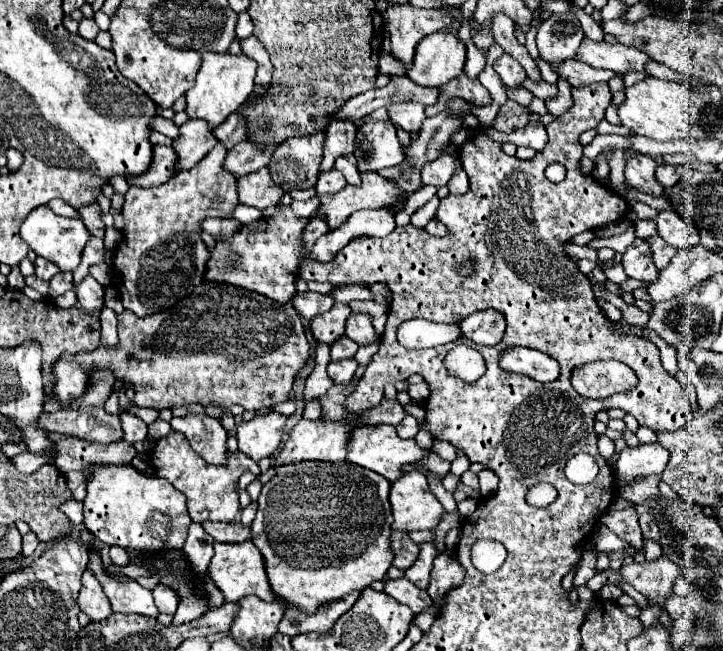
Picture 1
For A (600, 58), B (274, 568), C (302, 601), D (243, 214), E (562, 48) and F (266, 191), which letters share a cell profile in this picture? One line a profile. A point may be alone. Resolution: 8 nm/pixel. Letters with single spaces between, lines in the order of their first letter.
A
B C
D
E
F

